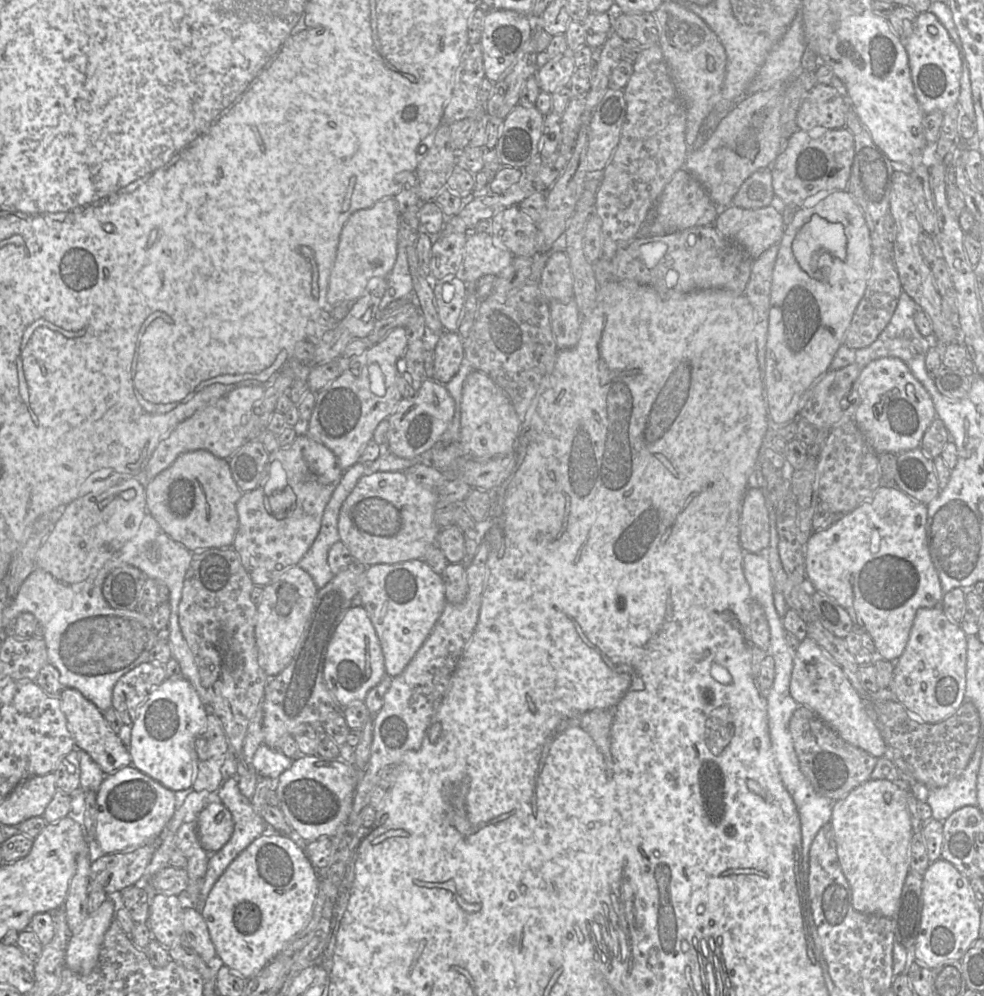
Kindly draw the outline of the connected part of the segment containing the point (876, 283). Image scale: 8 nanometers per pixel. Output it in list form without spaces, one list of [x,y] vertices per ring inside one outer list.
[[[873,251],[867,286],[846,331],[843,345],[854,351],[871,345],[888,325],[901,292],[901,283],[891,255]]]

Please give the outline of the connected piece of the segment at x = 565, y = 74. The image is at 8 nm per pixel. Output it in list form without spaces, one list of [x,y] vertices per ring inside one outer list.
[[[571,54],[549,60],[536,72],[537,83],[541,91],[552,94],[569,84],[576,67]]]

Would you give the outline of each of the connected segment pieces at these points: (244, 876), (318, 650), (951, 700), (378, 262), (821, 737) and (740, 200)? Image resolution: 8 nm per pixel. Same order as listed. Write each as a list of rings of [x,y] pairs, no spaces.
[[[266,834],[256,838],[220,876],[200,911],[222,963],[246,978],[258,974],[309,923],[319,882],[319,872],[310,863],[297,838],[284,834]]]
[[[353,560],[349,566],[334,575],[332,580],[318,590],[311,624],[298,653],[290,664],[275,677],[269,677],[262,701],[264,743],[277,749],[277,742],[284,735],[291,735],[301,724],[323,723],[329,717],[343,715],[343,707],[327,688],[324,665],[328,645],[333,633],[349,608],[359,606],[359,592],[365,584],[369,566]]]
[[[941,608],[916,612],[907,645],[894,663],[889,692],[906,710],[927,724],[942,722],[964,701],[966,689],[967,635]]]
[[[396,197],[382,199],[371,207],[360,207],[347,219],[340,233],[330,274],[326,296],[329,307],[356,301],[363,296],[372,279],[387,277],[397,258],[398,221]]]
[[[807,706],[794,711],[789,730],[801,770],[819,795],[837,801],[869,780],[878,758],[843,740]]]
[[[764,168],[743,182],[733,197],[732,205],[758,209],[770,205],[774,195],[771,168]]]

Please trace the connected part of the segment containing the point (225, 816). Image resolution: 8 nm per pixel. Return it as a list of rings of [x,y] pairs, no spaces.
[[[217,802],[208,803],[203,808],[196,824],[201,845],[209,853],[219,851],[230,840],[234,831],[230,811]]]

